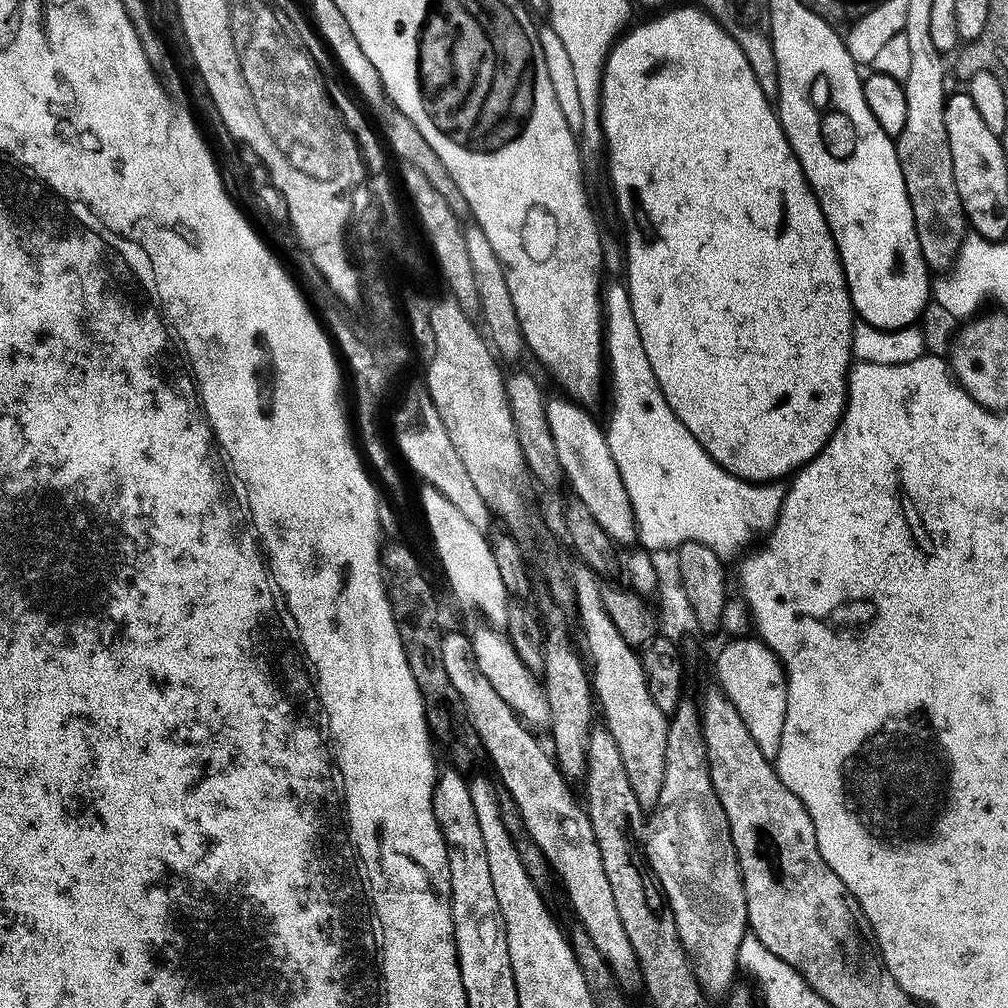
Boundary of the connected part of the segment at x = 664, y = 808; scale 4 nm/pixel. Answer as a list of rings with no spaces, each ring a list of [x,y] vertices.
[[[682,702],[668,725],[666,744],[666,773],[656,805],[649,813],[650,820],[644,837],[645,856],[659,878],[678,928],[679,941],[687,956],[691,972],[701,990],[709,998],[724,995],[738,973],[737,952],[748,930],[745,884],[741,881],[741,866],[733,838],[730,837],[729,819],[714,792],[706,758],[705,738],[701,732],[700,711],[694,703]]]

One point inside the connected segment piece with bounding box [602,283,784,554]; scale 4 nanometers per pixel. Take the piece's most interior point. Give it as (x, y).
(678, 493)

